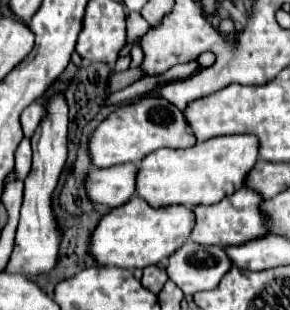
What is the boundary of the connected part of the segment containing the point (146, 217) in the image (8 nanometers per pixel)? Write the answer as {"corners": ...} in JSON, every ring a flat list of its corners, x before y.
{"corners":[[134,196,130,202,112,208,92,234,92,254,100,264,118,268,146,268,172,256,190,238,194,230,194,210,188,206,152,208,146,200]]}

